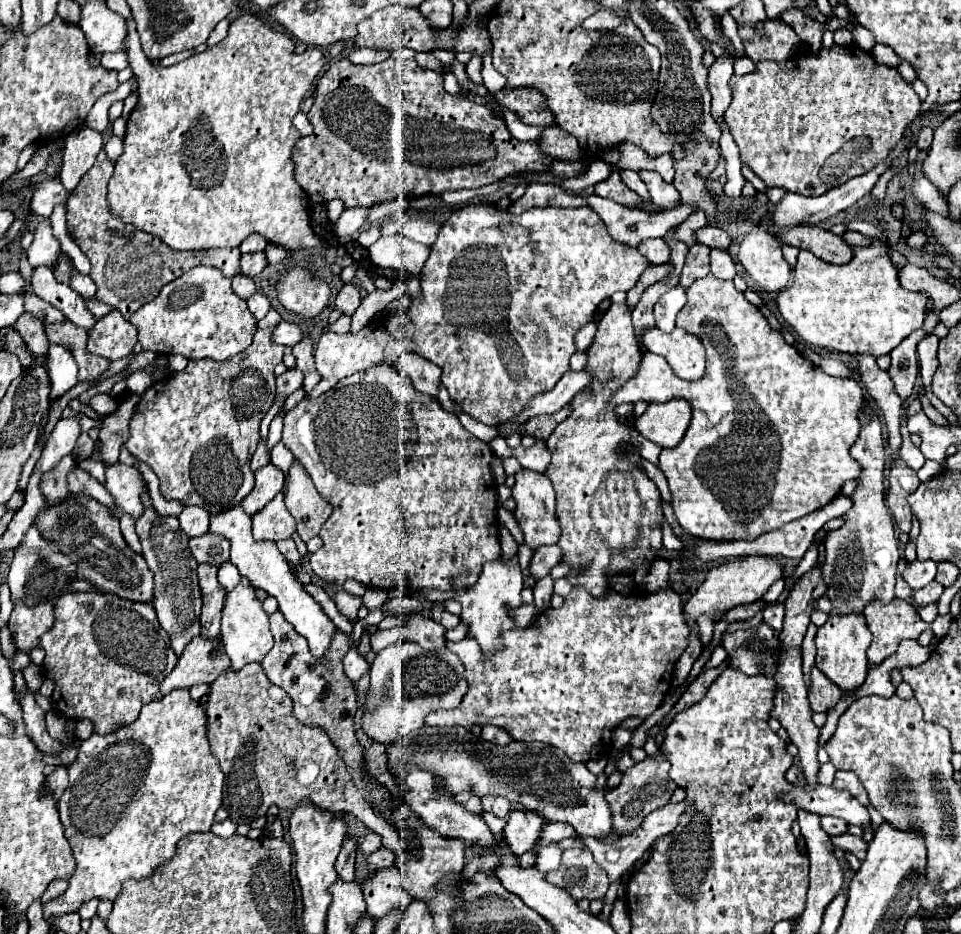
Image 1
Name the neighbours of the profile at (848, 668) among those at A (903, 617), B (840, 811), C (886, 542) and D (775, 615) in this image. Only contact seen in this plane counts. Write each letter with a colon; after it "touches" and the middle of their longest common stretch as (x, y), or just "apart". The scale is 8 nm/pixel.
A: touches (871, 639)
B: apart
C: touches (846, 614)
D: apart

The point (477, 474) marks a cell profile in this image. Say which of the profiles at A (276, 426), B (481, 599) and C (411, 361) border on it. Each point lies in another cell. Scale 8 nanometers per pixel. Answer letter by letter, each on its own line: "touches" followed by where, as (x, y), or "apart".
A: touches (283, 425)
B: touches (463, 588)
C: touches (412, 385)

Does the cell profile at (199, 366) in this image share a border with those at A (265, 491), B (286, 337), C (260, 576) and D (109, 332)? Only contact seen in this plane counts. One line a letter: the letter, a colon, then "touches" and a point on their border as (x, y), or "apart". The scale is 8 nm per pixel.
A: touches (250, 491)
B: touches (273, 338)
C: touches (226, 509)
D: apart

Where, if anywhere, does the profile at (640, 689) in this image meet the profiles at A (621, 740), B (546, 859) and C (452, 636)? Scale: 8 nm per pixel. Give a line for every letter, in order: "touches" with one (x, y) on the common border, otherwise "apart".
A: touches (611, 735)
B: apart
C: touches (456, 641)

